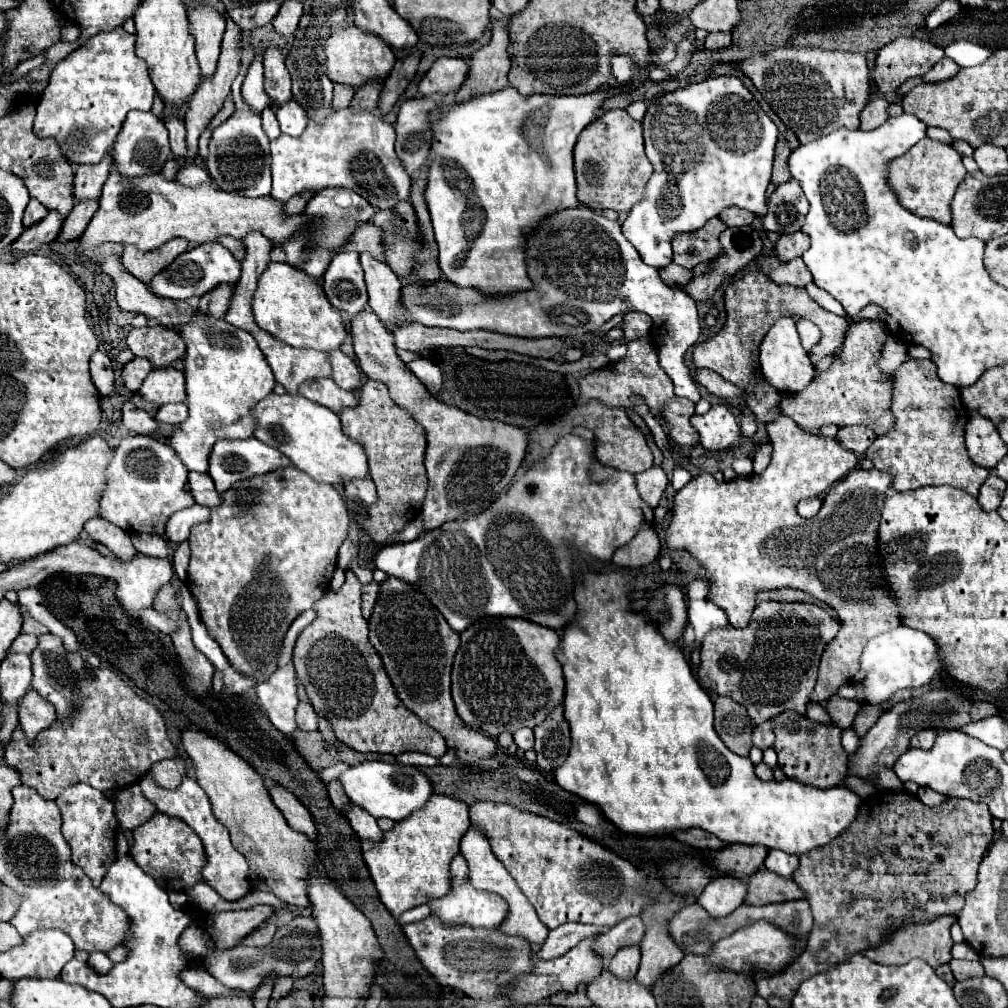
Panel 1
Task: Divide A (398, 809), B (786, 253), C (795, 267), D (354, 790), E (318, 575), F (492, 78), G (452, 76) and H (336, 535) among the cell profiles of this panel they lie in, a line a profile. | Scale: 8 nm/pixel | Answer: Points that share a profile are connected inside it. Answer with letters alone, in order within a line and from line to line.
A D
B
C
E H
F
G

